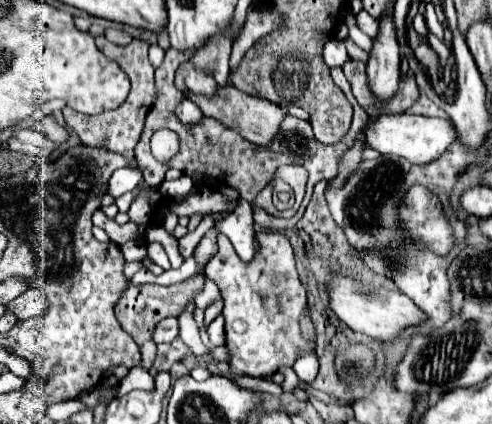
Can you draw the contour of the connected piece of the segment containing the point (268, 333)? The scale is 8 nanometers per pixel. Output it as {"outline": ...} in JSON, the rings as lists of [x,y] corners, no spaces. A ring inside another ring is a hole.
{"outline":[[[258,232],[260,250],[252,262],[242,262],[224,234],[218,235],[217,244],[218,254],[206,264],[204,272],[224,294],[224,346],[230,372],[266,380],[278,368],[292,366],[302,352],[314,352],[314,340],[304,338],[300,328],[306,312],[306,290],[298,280],[290,240],[280,232]]]}

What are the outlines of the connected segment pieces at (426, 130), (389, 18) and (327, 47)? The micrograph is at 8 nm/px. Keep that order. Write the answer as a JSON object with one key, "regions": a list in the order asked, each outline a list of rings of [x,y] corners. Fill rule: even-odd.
{"regions":[[[[380,114],[366,124],[364,136],[366,136],[366,146],[378,150],[380,154],[398,154],[414,164],[426,164],[442,156],[442,152],[456,138],[456,132],[450,122],[438,118],[412,116],[412,114]]],[[[384,12],[378,20],[378,34],[372,38],[368,58],[368,86],[378,98],[390,98],[398,90],[400,80],[400,52],[396,40],[396,26],[392,12]]],[[[330,38],[326,44],[324,44],[324,62],[328,66],[342,66],[346,60],[348,60],[348,52],[344,48],[344,42],[338,40],[338,38]]]]}

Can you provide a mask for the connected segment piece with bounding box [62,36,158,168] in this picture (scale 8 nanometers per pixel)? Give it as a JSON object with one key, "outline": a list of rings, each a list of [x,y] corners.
{"outline":[[[96,36],[96,46],[98,50],[108,56],[110,60],[114,60],[130,78],[130,92],[128,92],[128,98],[122,102],[122,106],[118,106],[116,110],[106,110],[98,116],[86,116],[86,114],[80,114],[72,108],[64,108],[64,120],[68,124],[68,128],[80,138],[82,144],[86,146],[106,146],[114,152],[122,152],[124,156],[130,156],[130,166],[136,168],[136,162],[134,162],[134,156],[132,156],[132,150],[140,138],[140,132],[144,128],[144,118],[146,118],[146,112],[154,106],[156,102],[156,84],[154,84],[154,66],[150,64],[148,60],[148,42],[144,40],[138,40],[134,38],[128,46],[118,46],[118,44],[112,44],[110,40],[106,40],[104,36]]]}

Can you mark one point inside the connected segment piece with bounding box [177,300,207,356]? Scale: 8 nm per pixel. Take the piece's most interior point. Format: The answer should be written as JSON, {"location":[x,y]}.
{"location":[189,331]}

